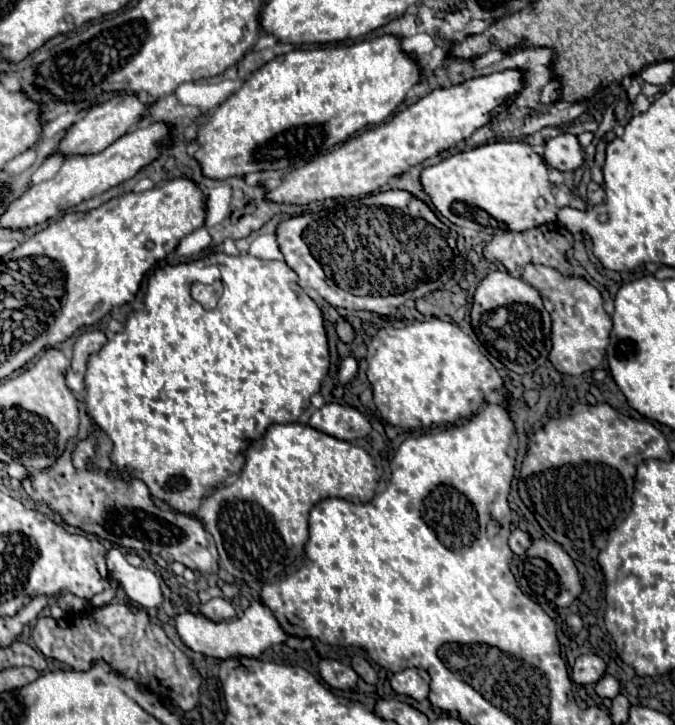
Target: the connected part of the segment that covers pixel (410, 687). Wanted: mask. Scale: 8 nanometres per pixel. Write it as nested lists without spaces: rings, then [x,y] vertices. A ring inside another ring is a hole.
[[[406,668],[396,672],[390,678],[390,686],[394,692],[410,696],[414,700],[424,700],[430,692],[430,684],[428,684],[428,674],[420,668]]]

